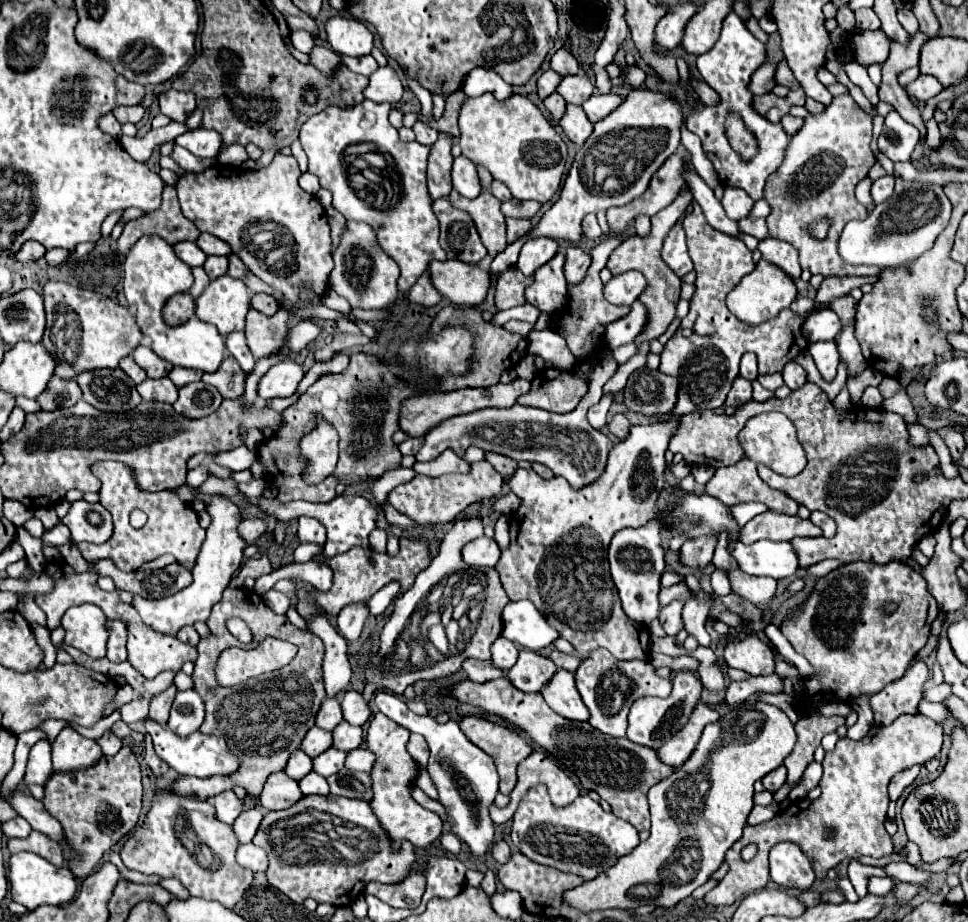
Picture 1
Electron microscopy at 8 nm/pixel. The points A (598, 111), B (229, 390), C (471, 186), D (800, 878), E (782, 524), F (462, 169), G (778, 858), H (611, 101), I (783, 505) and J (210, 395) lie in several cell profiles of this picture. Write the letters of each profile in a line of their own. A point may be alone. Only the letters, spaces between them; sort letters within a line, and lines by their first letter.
A H
B
C F
D G
E
I
J

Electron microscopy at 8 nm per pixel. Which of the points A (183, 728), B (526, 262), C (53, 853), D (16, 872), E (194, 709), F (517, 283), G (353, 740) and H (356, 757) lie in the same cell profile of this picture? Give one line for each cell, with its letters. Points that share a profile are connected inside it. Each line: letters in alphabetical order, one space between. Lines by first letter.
A E
B
C
D
F
G
H

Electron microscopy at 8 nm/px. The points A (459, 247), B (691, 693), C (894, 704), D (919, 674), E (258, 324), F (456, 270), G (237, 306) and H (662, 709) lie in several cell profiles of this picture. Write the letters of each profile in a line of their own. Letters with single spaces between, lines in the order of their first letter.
A
B H
C D
E
F
G

